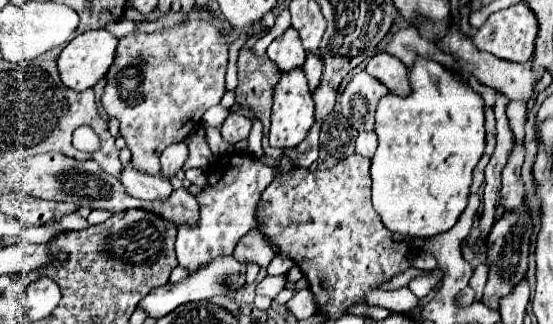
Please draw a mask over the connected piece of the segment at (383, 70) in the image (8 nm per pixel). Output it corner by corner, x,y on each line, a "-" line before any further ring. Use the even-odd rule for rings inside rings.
376,52
366,64
366,72
370,76
378,78
382,84
386,84
388,90
408,94
406,66
398,58
390,56
386,52

